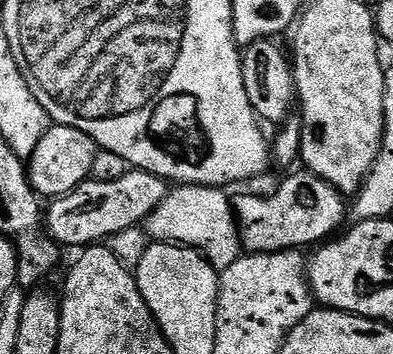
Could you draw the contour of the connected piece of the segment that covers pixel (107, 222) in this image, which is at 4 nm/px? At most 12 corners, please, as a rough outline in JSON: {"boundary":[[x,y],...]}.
{"boundary":[[144,169],[88,179],[46,206],[60,246],[142,226],[168,182]]}

